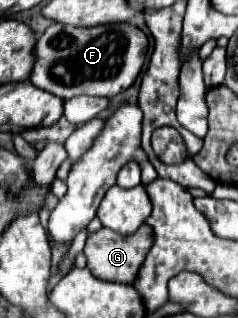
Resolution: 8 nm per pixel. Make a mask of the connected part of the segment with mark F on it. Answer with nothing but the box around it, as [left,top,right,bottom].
[30,23,148,101]

